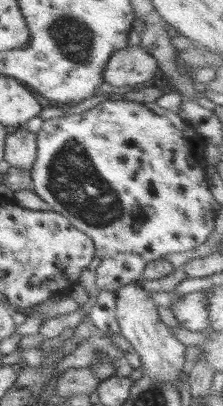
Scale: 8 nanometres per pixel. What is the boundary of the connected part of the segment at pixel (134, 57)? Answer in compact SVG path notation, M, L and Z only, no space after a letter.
M141 45L116 50L104 68L104 81L111 86L127 86L151 80L158 62Z

